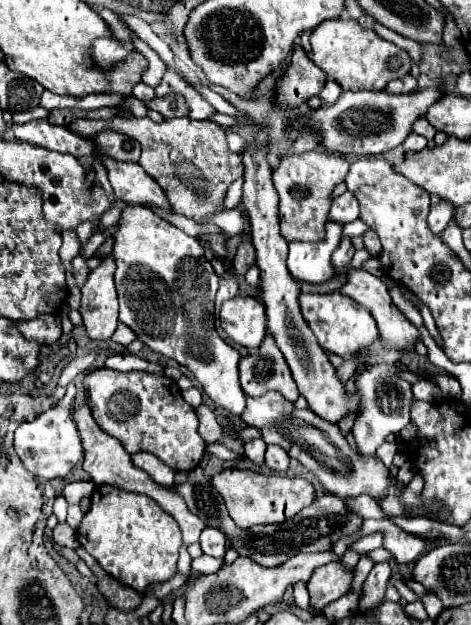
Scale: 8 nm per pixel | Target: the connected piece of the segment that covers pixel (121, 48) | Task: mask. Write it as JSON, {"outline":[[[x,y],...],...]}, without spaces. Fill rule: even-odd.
{"outline":[[[102,37],[102,39],[96,39],[92,45],[96,63],[104,69],[110,69],[116,61],[122,61],[132,49],[134,49],[132,43],[122,43],[116,37]]]}

